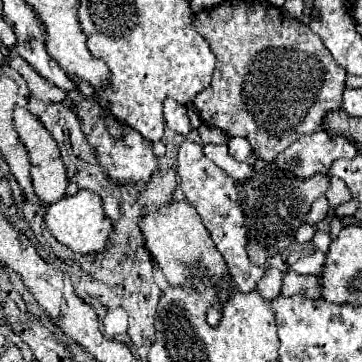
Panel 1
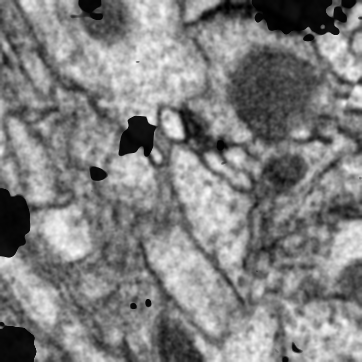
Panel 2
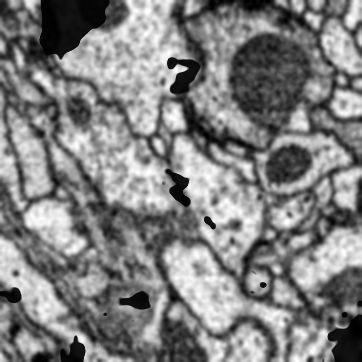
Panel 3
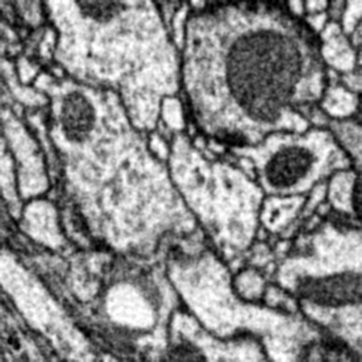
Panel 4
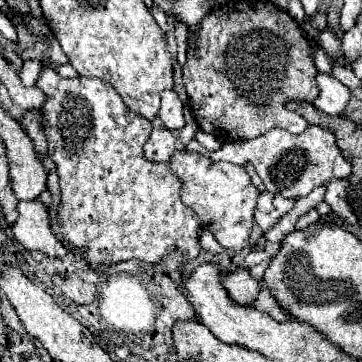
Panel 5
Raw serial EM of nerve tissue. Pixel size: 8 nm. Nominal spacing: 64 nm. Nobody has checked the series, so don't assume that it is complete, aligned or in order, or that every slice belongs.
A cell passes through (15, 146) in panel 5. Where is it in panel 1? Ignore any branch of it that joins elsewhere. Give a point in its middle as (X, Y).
(50, 177)

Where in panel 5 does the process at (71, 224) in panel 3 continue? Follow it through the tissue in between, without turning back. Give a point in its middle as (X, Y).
(33, 230)

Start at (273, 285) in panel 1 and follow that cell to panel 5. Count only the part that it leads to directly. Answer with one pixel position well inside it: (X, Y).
(243, 287)

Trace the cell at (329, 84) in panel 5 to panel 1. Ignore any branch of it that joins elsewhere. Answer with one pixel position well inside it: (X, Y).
(361, 103)

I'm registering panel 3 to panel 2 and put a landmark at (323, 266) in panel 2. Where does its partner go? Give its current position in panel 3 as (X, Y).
(320, 274)

